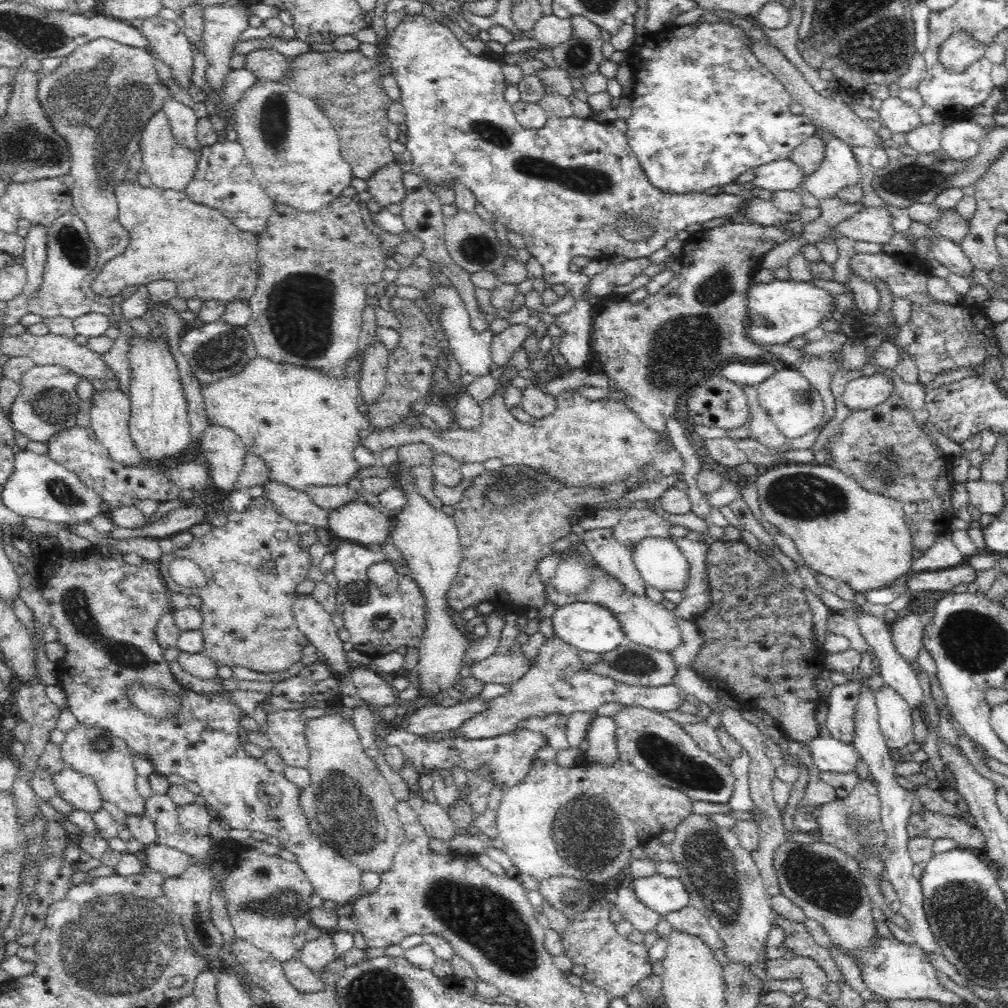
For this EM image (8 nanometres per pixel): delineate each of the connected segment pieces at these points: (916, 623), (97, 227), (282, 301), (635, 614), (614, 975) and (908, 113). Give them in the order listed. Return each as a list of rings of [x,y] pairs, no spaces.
[[[911,608],[904,611],[892,624],[892,642],[896,645],[898,653],[911,664],[918,658],[918,651],[922,648],[925,630],[922,616]]]
[[[96,38],[81,44],[65,57],[66,61],[58,68],[40,78],[37,94],[44,115],[52,123],[52,129],[70,146],[70,174],[74,180],[71,188],[73,206],[76,207],[75,213],[86,223],[88,234],[98,249],[96,266],[83,278],[82,290],[93,301],[112,306],[114,303],[120,303],[121,299],[98,296],[91,289],[91,282],[107,262],[124,252],[130,242],[128,231],[118,223],[119,209],[114,192],[115,184],[124,181],[126,171],[130,168],[130,158],[139,150],[141,132],[144,131],[148,120],[163,108],[165,100],[171,96],[171,91],[158,78],[154,66],[155,56],[143,48],[134,48],[108,38]]]
[[[339,197],[332,200],[328,206],[316,210],[316,212],[308,212],[304,214],[296,208],[284,204],[275,204],[274,211],[270,214],[270,218],[266,228],[259,234],[257,242],[257,263],[259,266],[258,282],[254,294],[249,298],[251,317],[247,322],[246,327],[252,335],[252,341],[256,346],[258,357],[271,359],[272,362],[288,363],[289,365],[312,367],[322,371],[326,371],[332,377],[341,377],[345,370],[346,361],[359,352],[358,334],[362,328],[362,313],[368,308],[366,304],[366,288],[368,284],[376,283],[382,280],[382,272],[386,267],[386,252],[384,242],[375,233],[370,232],[362,220],[360,214],[360,206],[357,200],[353,198]]]
[[[595,565],[593,577],[594,580],[588,586],[588,589],[574,596],[573,600],[566,598],[562,593],[556,592],[556,589],[552,588],[552,586],[548,586],[550,596],[554,598],[554,602],[558,604],[558,607],[571,604],[570,602],[590,602],[612,611],[612,615],[620,621],[625,637],[637,645],[647,646],[665,653],[670,653],[680,646],[681,632],[677,625],[677,617],[673,612],[666,610],[656,601],[650,600],[650,598],[631,594],[618,580],[611,578],[611,575],[601,570],[598,565]]]
[[[602,895],[595,898],[588,910],[568,918],[566,930],[560,934],[562,952],[571,958],[573,964],[585,966],[583,980],[590,981],[616,997],[622,997],[632,986],[652,973],[648,947],[644,943],[633,943],[616,931],[616,924],[610,920],[610,908],[614,905]]]
[[[889,97],[879,109],[880,121],[891,133],[907,133],[923,125],[916,109],[908,106],[899,97]]]

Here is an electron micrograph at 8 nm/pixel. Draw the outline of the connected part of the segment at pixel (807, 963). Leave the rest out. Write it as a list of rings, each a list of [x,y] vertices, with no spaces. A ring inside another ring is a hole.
[[[796,956],[796,958],[786,959],[780,957],[774,962],[768,962],[767,973],[772,980],[800,979],[808,998],[820,999],[831,1007],[837,1004],[826,991],[829,980],[825,970],[822,970],[813,958]]]

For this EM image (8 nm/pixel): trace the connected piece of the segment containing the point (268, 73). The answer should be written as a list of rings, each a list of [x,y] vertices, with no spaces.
[[[258,48],[245,55],[246,70],[258,79],[284,81],[289,70],[290,58],[268,48]]]

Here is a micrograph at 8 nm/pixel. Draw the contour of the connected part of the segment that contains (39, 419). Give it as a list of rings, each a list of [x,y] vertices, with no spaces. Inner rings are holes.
[[[35,364],[32,368],[28,369],[26,374],[19,380],[21,384],[20,392],[10,407],[9,417],[13,422],[15,430],[28,436],[31,441],[45,443],[56,433],[72,428],[72,426],[76,425],[76,412],[80,410],[80,400],[76,395],[75,388],[83,379],[63,366]]]

